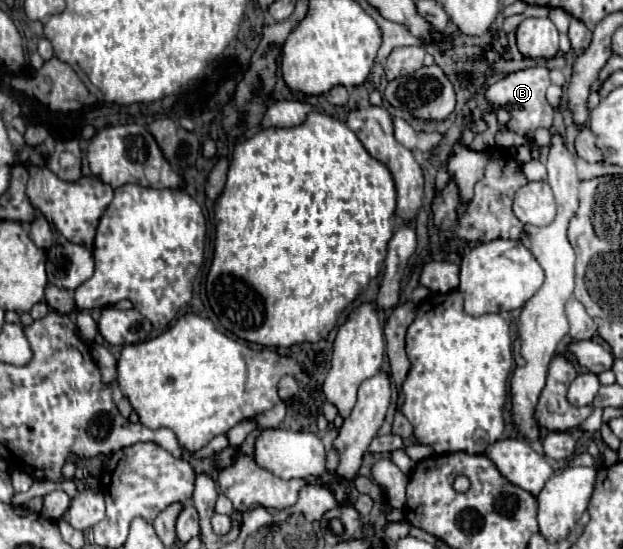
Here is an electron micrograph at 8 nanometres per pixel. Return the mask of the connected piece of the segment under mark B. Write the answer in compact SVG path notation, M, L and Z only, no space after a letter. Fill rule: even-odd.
M534 66L534 68L524 68L518 72L508 74L506 78L494 82L492 86L486 88L486 102L492 108L504 108L510 114L510 120L506 124L508 130L532 138L536 128L552 128L554 122L554 110L546 100L546 88L550 86L550 70L544 66Z

